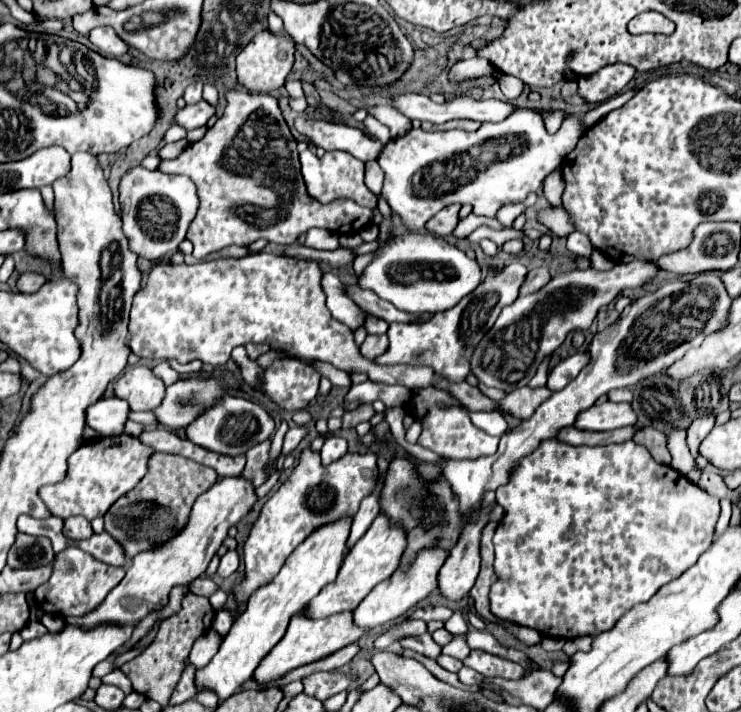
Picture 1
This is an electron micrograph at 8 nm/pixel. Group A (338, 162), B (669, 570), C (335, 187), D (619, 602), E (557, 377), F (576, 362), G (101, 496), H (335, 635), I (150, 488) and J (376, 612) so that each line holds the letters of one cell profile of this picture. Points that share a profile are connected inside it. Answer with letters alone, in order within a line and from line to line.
A C
B D
E F
G
H
I
J

